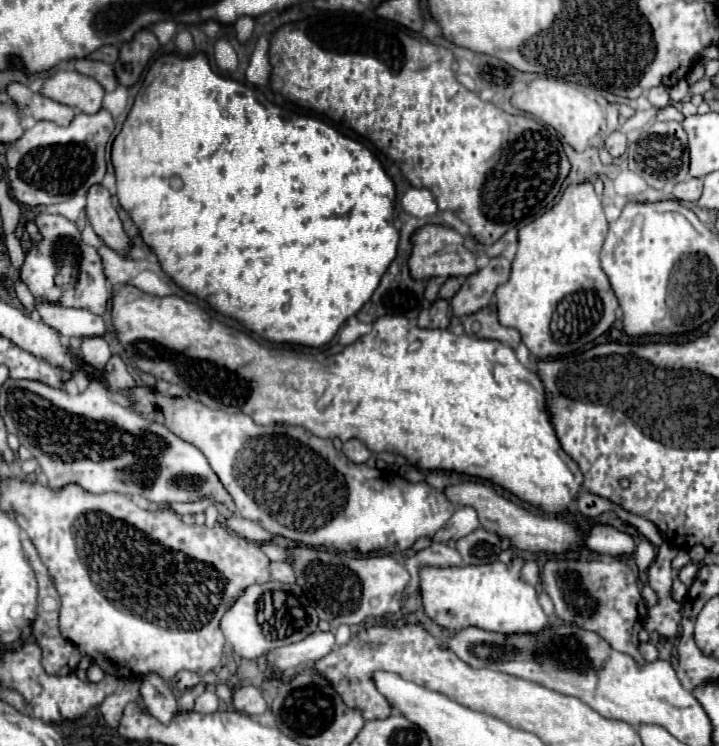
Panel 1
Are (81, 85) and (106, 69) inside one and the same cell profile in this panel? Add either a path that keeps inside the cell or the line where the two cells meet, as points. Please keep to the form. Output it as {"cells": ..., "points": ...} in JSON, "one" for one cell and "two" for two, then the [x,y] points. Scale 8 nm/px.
{"cells":"two","points":[[72,67],[80,74],[94,78],[96,82],[99,82],[104,87],[105,91]]}

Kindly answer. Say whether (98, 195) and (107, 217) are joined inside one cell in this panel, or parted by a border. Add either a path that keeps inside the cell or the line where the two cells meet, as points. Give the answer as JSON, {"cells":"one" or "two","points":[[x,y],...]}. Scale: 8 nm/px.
{"cells":"one","points":[[101,206]]}

